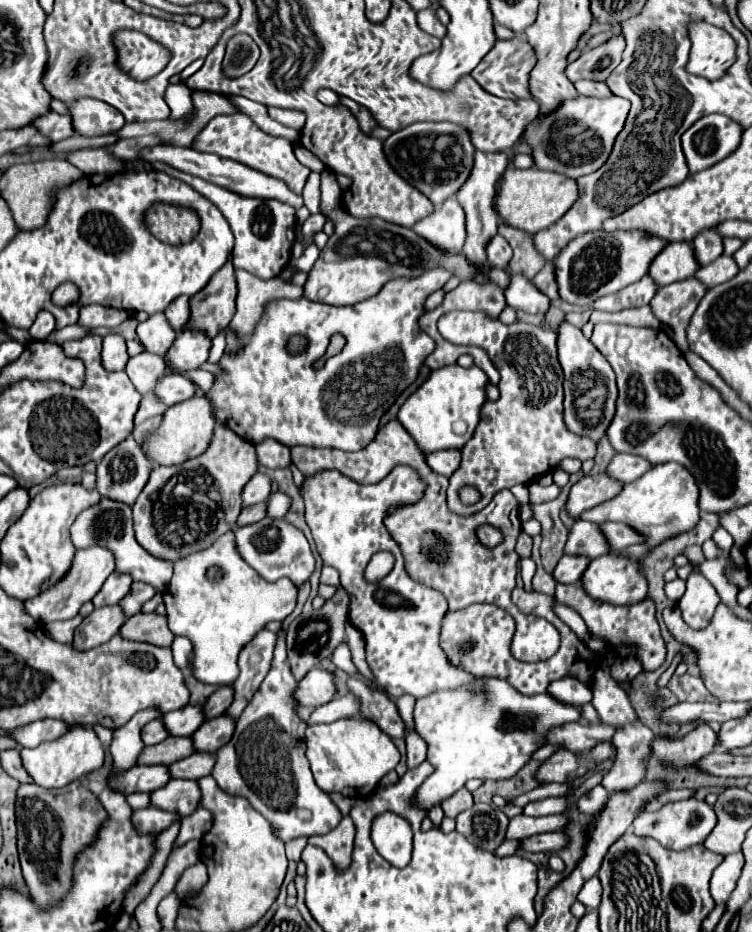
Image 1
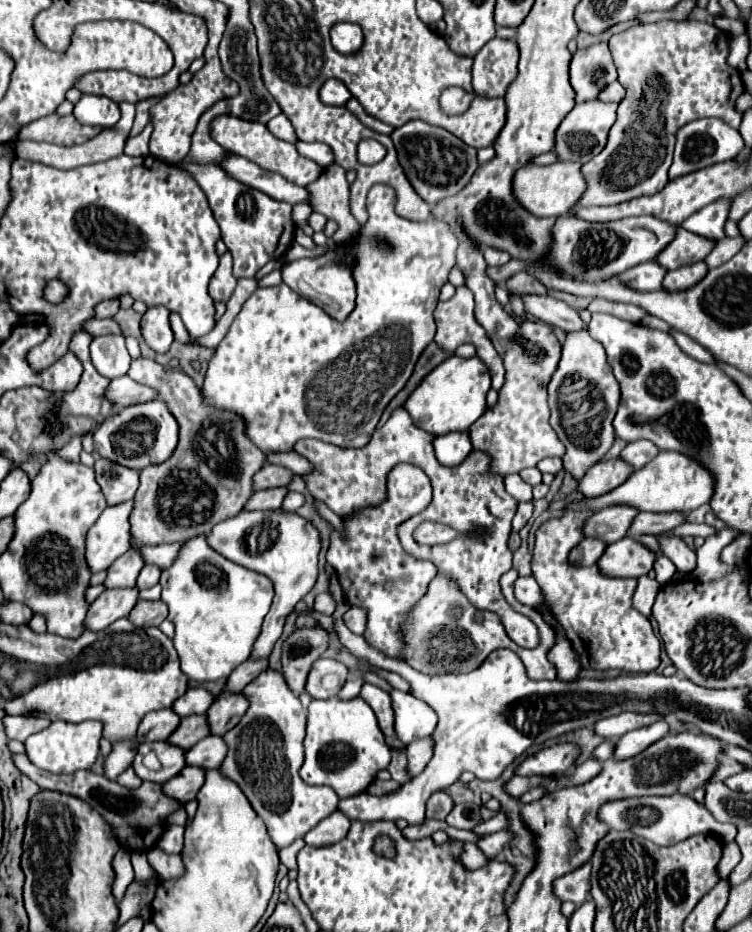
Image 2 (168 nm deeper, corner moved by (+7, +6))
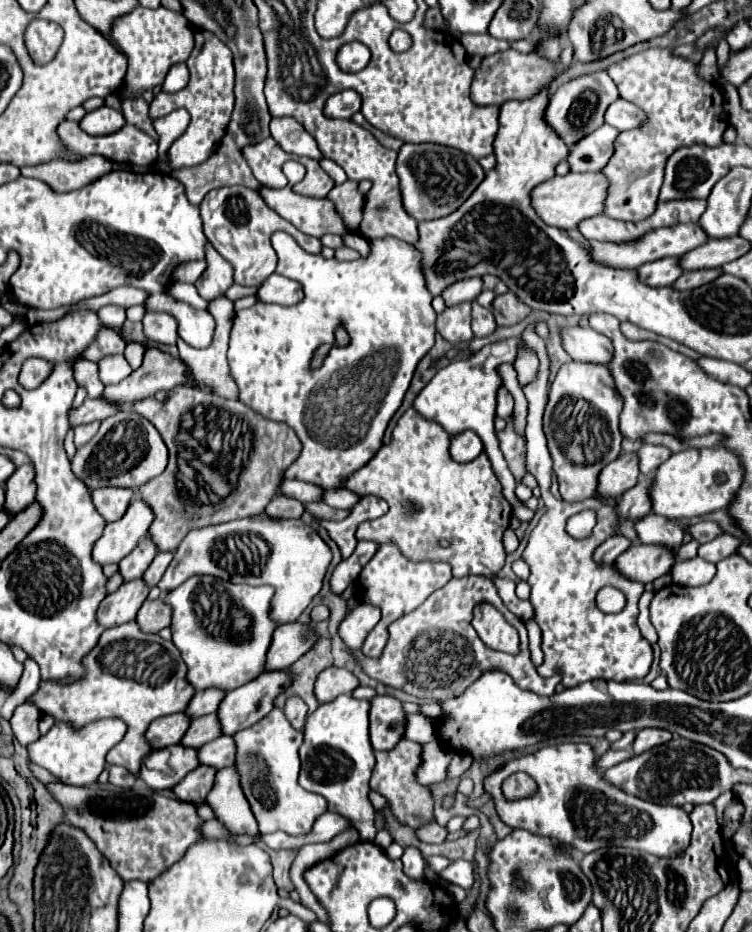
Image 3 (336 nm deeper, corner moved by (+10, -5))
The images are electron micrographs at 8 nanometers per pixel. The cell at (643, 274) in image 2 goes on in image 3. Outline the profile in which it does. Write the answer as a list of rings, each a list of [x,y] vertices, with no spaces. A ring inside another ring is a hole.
[[[680,256],[654,260],[654,262],[642,264],[638,268],[640,280],[646,282],[648,286],[672,286],[674,280],[678,280],[678,276],[682,276],[682,272],[684,270],[680,268]]]

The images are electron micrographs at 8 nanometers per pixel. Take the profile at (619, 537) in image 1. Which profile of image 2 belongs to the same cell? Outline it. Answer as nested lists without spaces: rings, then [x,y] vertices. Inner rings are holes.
[[[637,513],[627,537],[639,541],[641,535],[657,535],[683,523],[683,513]]]

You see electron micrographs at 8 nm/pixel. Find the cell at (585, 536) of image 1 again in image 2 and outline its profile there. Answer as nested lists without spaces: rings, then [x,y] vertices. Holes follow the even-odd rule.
[[[623,505],[607,507],[607,509],[587,517],[587,521],[583,525],[583,533],[585,533],[585,537],[597,535],[607,545],[615,543],[625,537],[627,529],[631,525],[631,519],[635,515],[637,515],[637,509],[633,509],[633,507],[623,507]]]

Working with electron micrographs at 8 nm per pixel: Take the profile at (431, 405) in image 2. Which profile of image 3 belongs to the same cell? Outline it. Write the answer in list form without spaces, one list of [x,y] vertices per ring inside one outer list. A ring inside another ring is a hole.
[[[506,338],[494,344],[484,346],[482,350],[478,350],[476,354],[472,354],[466,360],[452,360],[448,366],[440,368],[436,372],[436,376],[422,388],[422,392],[416,396],[414,400],[414,408],[428,420],[438,422],[440,426],[444,426],[444,430],[450,436],[456,436],[464,430],[474,430],[486,446],[486,454],[492,462],[492,468],[498,476],[498,480],[504,486],[504,496],[506,500],[512,504],[514,514],[520,518],[520,521],[531,521],[535,511],[522,506],[522,502],[516,498],[514,488],[516,488],[516,480],[502,456],[500,450],[500,440],[494,432],[494,416],[496,416],[496,394],[498,388],[502,386],[502,376],[498,374],[498,366],[500,364],[514,364],[516,356],[518,356],[518,346],[522,344],[520,338]],[[526,508],[526,512],[522,514],[520,510]]]

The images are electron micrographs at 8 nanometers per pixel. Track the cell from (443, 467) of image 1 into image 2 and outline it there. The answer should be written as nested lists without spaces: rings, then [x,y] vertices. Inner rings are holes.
[[[447,433],[443,437],[435,437],[433,441],[435,457],[445,467],[457,467],[471,453],[469,433]]]

